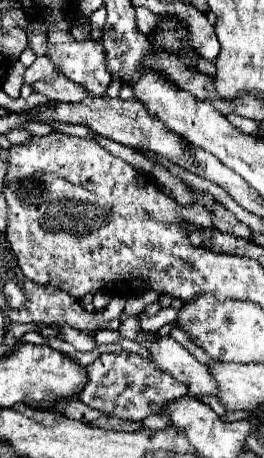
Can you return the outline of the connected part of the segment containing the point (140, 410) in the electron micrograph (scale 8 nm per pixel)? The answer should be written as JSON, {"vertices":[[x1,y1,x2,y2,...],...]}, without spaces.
{"vertices":[[103,352,85,370,87,382,77,398,83,404,119,420,139,422,151,414,159,414,167,406,167,402,183,398,187,394,187,386,177,382,171,374,157,370,151,360,141,358,133,352]]}

